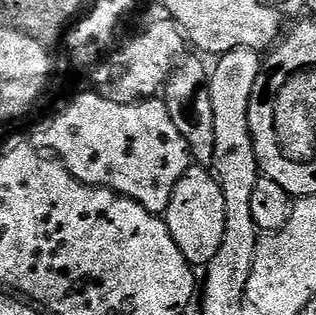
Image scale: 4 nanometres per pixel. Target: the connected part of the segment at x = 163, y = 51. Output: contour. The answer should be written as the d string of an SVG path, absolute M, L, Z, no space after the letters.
M172 18L164 19L147 25L122 48L114 47L92 69L92 87L100 96L120 104L140 104L143 100L154 99L164 89L165 83L173 75L175 61L186 51L184 48L187 48L186 37L177 23Z

